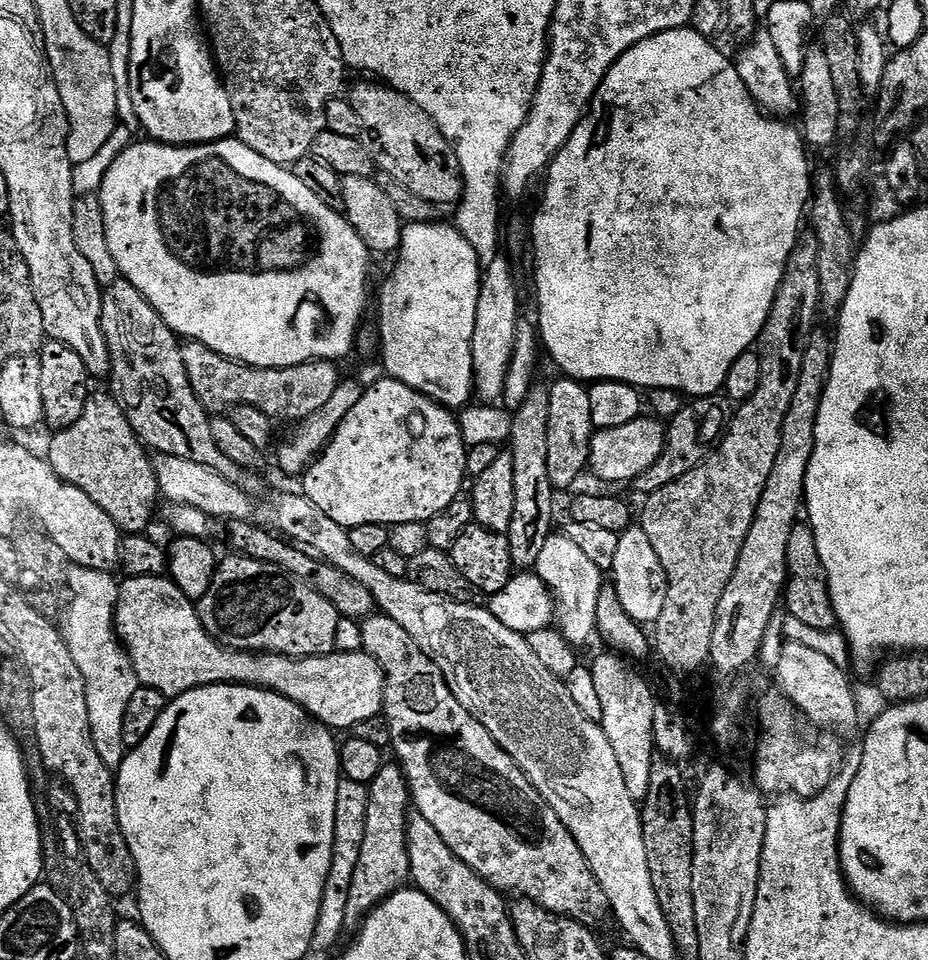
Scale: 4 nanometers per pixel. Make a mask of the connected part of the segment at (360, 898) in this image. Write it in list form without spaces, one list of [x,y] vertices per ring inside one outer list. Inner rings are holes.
[[[388,762],[368,785],[366,806],[366,834],[362,838],[362,850],[358,850],[358,866],[354,866],[354,878],[350,881],[350,902],[346,902],[349,917],[360,918],[366,910],[380,904],[387,896],[393,896],[409,883],[412,871],[408,857],[408,818],[410,815],[408,781],[399,763]]]

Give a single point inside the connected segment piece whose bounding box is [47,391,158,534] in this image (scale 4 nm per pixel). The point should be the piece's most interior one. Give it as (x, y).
(101, 454)

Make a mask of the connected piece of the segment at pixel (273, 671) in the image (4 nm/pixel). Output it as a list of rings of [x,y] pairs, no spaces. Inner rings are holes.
[[[167,575],[128,576],[116,593],[116,637],[124,645],[141,685],[153,688],[165,698],[180,696],[211,684],[245,684],[247,688],[266,688],[302,706],[309,716],[326,728],[350,730],[367,720],[377,719],[384,711],[384,671],[363,650],[337,650],[328,656],[284,657],[265,652],[239,652],[225,648],[208,633],[200,621],[197,605]]]

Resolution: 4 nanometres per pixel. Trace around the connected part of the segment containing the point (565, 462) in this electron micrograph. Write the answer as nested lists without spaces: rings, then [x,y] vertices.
[[[559,378],[551,381],[550,394],[550,426],[546,430],[546,470],[550,470],[550,482],[553,489],[568,488],[588,468],[588,455],[594,435],[591,420],[589,389],[581,381]]]

